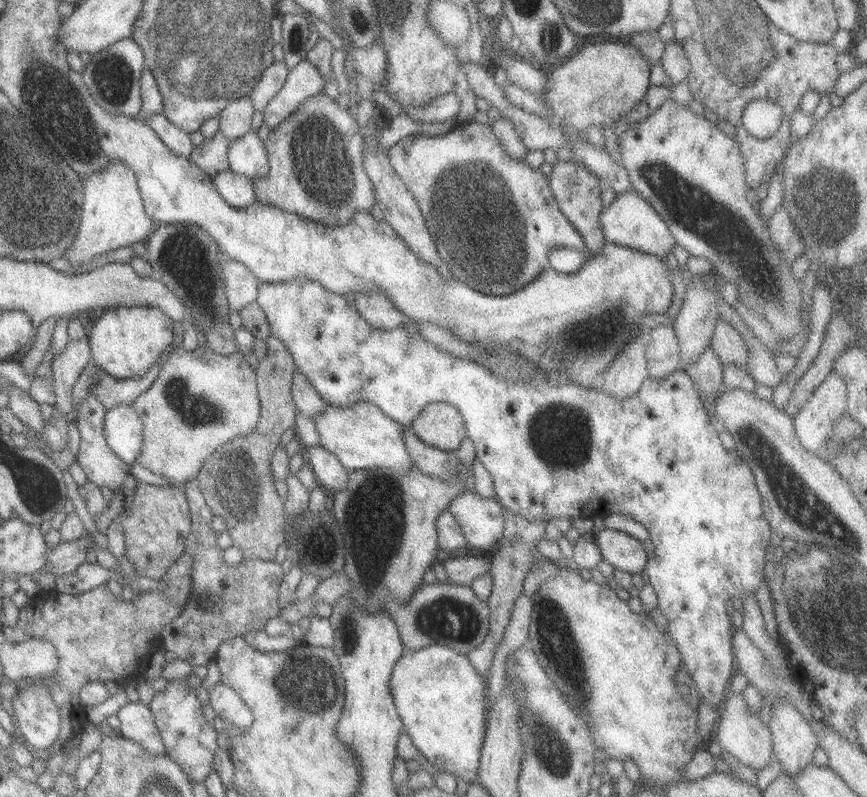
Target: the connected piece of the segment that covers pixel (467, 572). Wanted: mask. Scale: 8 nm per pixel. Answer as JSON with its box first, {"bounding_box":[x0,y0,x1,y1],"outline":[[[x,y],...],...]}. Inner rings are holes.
{"bounding_box":[441,557,490,587],"outline":[[[455,557],[447,559],[441,564],[449,584],[469,587],[471,580],[477,576],[483,576],[490,570],[490,563],[483,561],[481,557]]]}

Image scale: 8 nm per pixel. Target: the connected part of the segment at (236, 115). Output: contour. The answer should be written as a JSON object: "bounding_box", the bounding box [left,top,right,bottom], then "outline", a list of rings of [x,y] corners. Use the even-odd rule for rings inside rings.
{"bounding_box":[218,95,253,143],"outline":[[[250,95],[228,102],[218,114],[218,131],[228,143],[233,142],[250,130],[249,125],[253,112]]]}

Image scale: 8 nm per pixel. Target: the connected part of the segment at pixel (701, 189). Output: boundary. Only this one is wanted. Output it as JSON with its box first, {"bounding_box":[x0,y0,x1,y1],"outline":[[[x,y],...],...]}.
{"bounding_box":[616,97,802,343],"outline":[[[668,97],[649,116],[630,126],[616,143],[622,167],[631,183],[630,191],[639,194],[655,209],[677,246],[700,262],[703,258],[708,260],[718,281],[733,283],[738,290],[739,301],[755,309],[779,340],[791,343],[797,333],[802,333],[801,278],[794,278],[793,264],[787,264],[774,248],[766,223],[761,221],[759,212],[755,213],[751,202],[745,199],[744,166],[736,141],[703,115],[695,115],[688,107],[677,106]]]}

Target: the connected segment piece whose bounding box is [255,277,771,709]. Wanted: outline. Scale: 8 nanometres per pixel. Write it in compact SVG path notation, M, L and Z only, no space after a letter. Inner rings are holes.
M305 277L277 284L260 282L255 302L263 311L270 335L273 338L278 338L283 346L286 346L297 372L301 373L311 383L313 390L327 405L345 408L360 401L367 402L375 406L375 409L379 410L383 416L387 416L389 420L393 420L401 426L410 426L413 419L426 405L444 403L455 407L463 422L464 435L471 440L475 448L475 458L479 460L492 480L495 500L511 514L522 516L523 520L527 520L527 522L533 522L533 520L541 520L546 523L555 522L556 519L554 518L579 517L583 506L587 502L591 502L591 498L593 498L593 516L598 514L599 517L602 517L617 513L628 516L637 524L641 524L647 530L648 539L653 545L653 552L646 559L643 573L647 576L646 584L651 586L653 592L655 592L656 607L659 608L667 622L665 631L675 643L680 664L687 671L689 679L693 681L698 695L701 696L701 702L716 706L717 709L721 707L723 696L728 691L729 681L735 672L731 640L734 627L729 620L730 615L725 610L725 602L731 600L733 596L743 600L745 597L754 594L764 576L762 570L765 560L763 557L768 550L771 528L769 528L763 516L760 496L754 478L751 476L750 467L735 452L729 452L721 445L717 434L718 426L712 423L706 414L695 386L687 373L675 370L663 378L647 378L641 383L639 391L635 392L633 397L623 401L615 401L615 399L607 397L605 392L597 392L597 389L585 389L581 385L575 385L571 382L559 381L553 384L551 379L534 380L534 378L530 378L528 382L505 382L493 376L486 368L467 358L462 359L449 354L447 351L439 350L435 345L423 340L421 335L408 335L401 326L389 330L379 330L369 326L361 318L347 296L333 294L321 287L318 282L310 281Z

